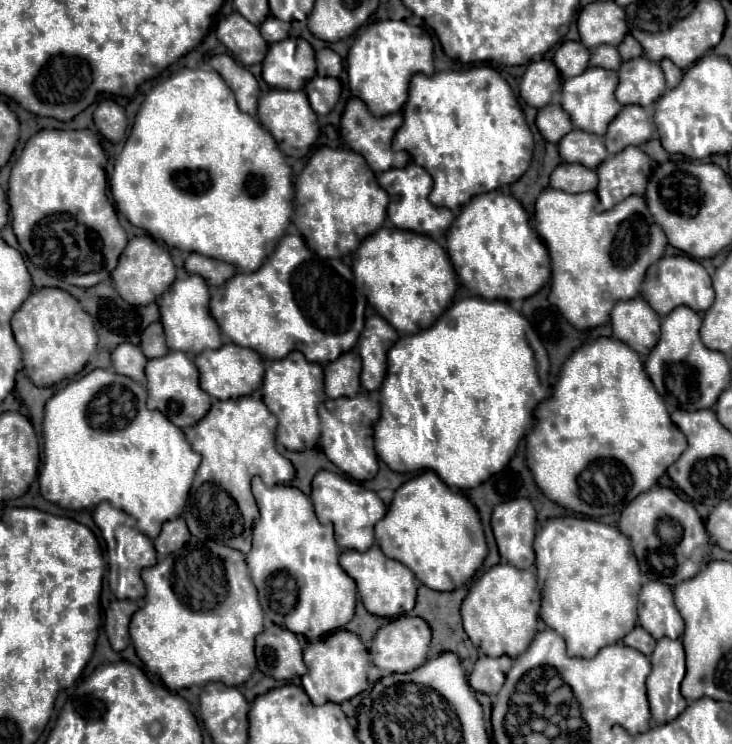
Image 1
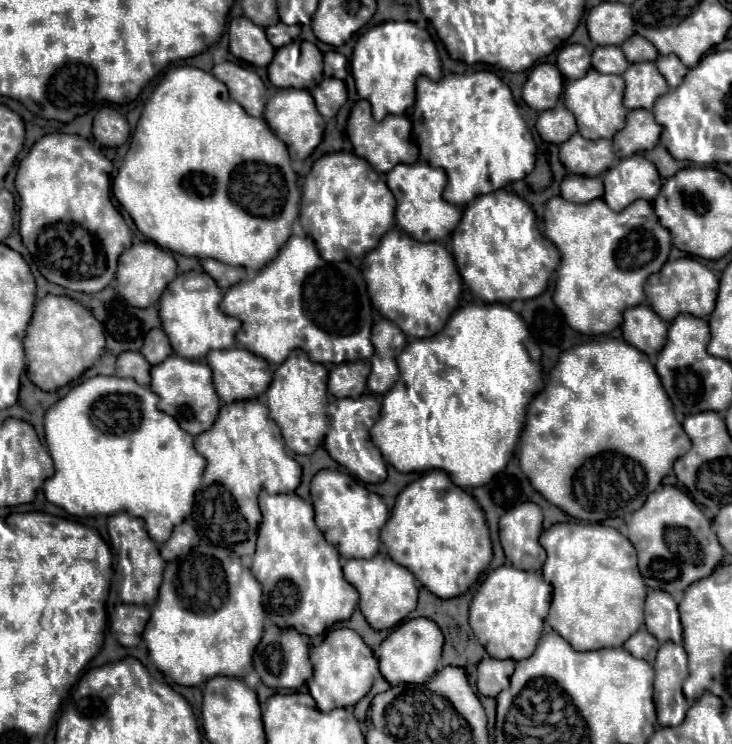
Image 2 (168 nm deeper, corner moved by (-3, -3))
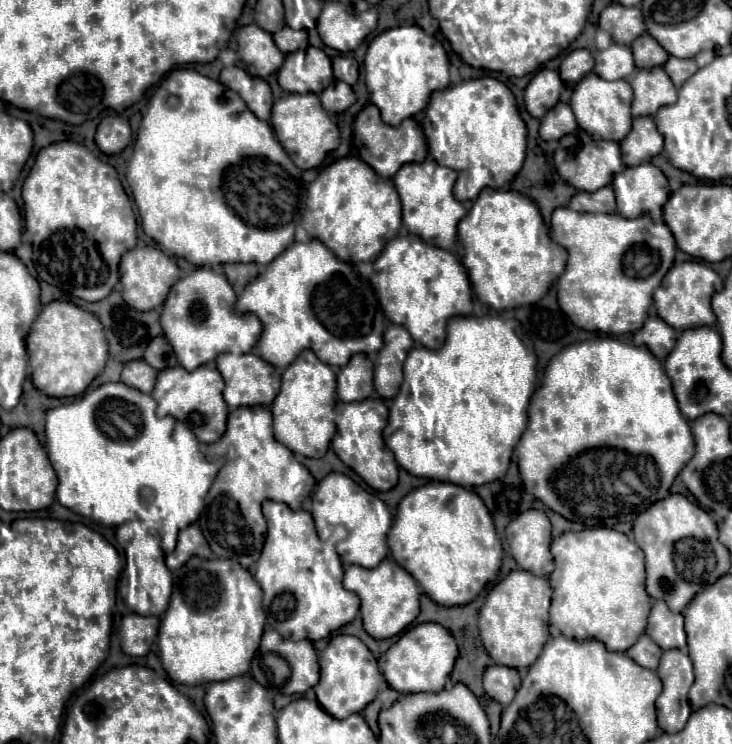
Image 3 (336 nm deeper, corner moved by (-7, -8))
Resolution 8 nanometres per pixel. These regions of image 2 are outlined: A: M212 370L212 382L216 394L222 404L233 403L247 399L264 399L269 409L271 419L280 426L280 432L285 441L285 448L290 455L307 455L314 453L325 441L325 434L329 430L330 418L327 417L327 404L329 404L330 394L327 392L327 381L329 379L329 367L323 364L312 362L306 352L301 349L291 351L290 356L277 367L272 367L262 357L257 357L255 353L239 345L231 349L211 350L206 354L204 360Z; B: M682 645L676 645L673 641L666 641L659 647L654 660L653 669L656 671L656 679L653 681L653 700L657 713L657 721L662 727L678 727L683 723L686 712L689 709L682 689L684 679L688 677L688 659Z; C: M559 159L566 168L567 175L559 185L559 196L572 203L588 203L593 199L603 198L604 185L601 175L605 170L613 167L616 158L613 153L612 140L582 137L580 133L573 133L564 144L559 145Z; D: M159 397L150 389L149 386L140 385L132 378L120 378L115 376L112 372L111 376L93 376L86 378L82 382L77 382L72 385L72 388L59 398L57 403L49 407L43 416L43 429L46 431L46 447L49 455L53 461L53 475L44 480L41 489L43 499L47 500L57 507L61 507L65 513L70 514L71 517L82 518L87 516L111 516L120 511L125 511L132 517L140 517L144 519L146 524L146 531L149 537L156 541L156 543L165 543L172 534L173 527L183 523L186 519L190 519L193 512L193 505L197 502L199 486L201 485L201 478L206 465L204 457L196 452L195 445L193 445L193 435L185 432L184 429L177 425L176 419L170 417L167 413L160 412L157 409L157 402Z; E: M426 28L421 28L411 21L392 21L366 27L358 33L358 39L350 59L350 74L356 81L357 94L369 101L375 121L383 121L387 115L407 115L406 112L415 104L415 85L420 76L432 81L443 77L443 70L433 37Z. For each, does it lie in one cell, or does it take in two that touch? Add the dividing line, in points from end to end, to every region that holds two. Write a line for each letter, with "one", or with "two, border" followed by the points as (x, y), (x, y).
A: two, border (273, 369), (272, 378), (263, 397)
B: one
C: two, border (567, 174), (584, 175), (600, 176)
D: one
E: one

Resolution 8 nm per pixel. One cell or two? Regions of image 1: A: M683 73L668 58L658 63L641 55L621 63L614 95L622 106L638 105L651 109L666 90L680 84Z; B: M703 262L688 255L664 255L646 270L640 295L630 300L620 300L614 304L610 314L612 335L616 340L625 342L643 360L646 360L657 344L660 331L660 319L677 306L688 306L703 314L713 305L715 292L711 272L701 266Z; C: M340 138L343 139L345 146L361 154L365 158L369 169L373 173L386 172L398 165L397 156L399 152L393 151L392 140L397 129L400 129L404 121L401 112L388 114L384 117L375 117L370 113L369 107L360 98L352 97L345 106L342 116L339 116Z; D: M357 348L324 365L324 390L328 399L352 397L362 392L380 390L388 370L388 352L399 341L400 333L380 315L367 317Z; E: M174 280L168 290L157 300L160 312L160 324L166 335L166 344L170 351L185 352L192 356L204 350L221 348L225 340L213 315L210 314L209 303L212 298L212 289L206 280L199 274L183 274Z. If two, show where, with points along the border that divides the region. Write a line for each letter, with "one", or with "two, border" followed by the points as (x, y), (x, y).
A: two, border (659, 63), (658, 65), (664, 75), (665, 87), (667, 89)
B: two, border (639, 295), (649, 306), (661, 317)
C: one
D: two, border (357, 348), (361, 360), (359, 380), (362, 389)
E: one

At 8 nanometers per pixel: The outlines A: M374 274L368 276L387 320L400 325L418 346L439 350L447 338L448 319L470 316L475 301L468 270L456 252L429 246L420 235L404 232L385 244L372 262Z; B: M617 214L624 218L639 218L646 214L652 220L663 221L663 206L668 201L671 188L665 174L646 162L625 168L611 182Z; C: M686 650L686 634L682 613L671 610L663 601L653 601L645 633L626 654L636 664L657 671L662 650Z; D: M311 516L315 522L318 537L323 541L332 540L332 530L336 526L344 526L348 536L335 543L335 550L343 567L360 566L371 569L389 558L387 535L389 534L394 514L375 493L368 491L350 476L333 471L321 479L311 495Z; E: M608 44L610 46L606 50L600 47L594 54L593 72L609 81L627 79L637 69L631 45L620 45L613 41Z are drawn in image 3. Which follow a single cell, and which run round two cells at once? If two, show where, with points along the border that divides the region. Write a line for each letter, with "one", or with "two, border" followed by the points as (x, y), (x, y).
A: one
B: one
C: two, border (644, 633), (653, 640), (662, 649)
D: one
E: one

